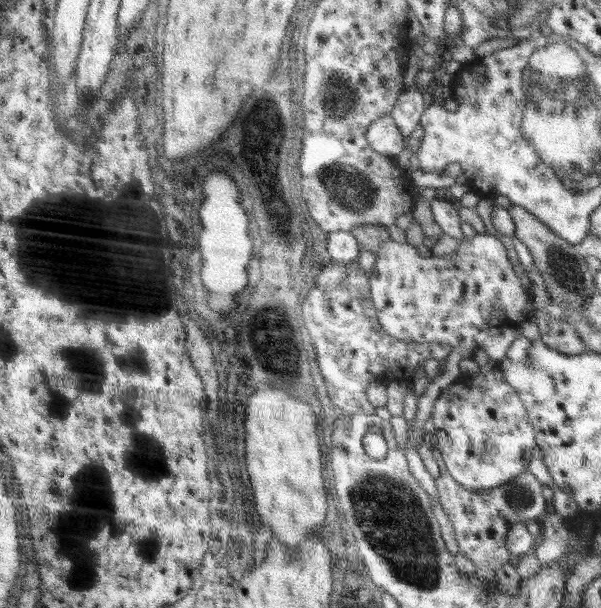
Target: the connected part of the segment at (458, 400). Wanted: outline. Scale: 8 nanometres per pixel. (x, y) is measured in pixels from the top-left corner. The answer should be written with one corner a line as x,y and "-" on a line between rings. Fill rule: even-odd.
499,368
491,370
496,374
496,392
492,378
474,378
470,388
454,383
441,390
442,394
434,401
431,412
436,429
436,444
432,446
441,452
450,476
470,490
499,487
516,478
528,469
533,448
537,446
533,426
516,389
508,384

